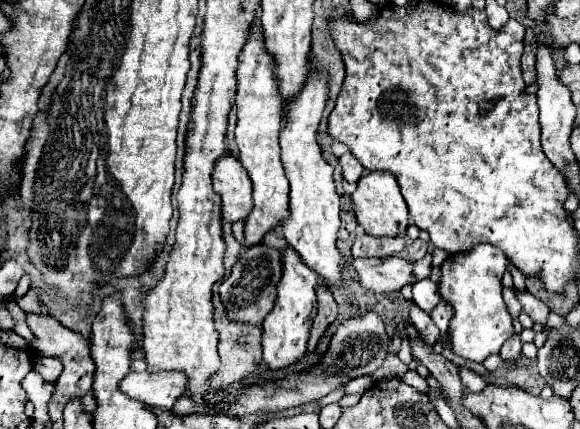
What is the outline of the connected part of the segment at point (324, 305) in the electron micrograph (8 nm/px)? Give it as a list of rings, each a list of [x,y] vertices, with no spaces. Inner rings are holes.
[[[321,284],[317,286],[317,302],[319,302],[319,312],[313,320],[313,328],[311,328],[311,334],[309,334],[309,346],[307,346],[309,354],[315,352],[315,348],[319,344],[319,338],[325,334],[325,330],[337,318],[337,304],[333,300],[333,294],[329,292],[329,288],[323,288]]]

